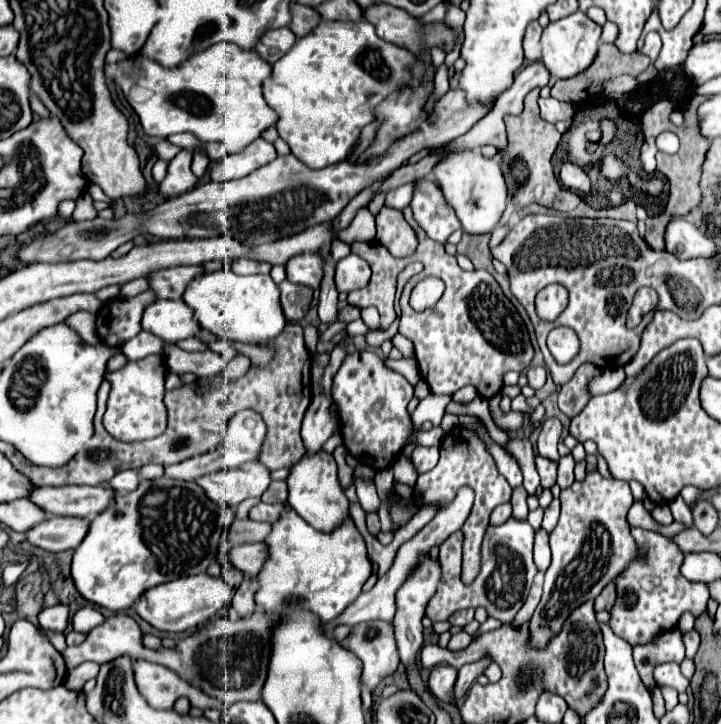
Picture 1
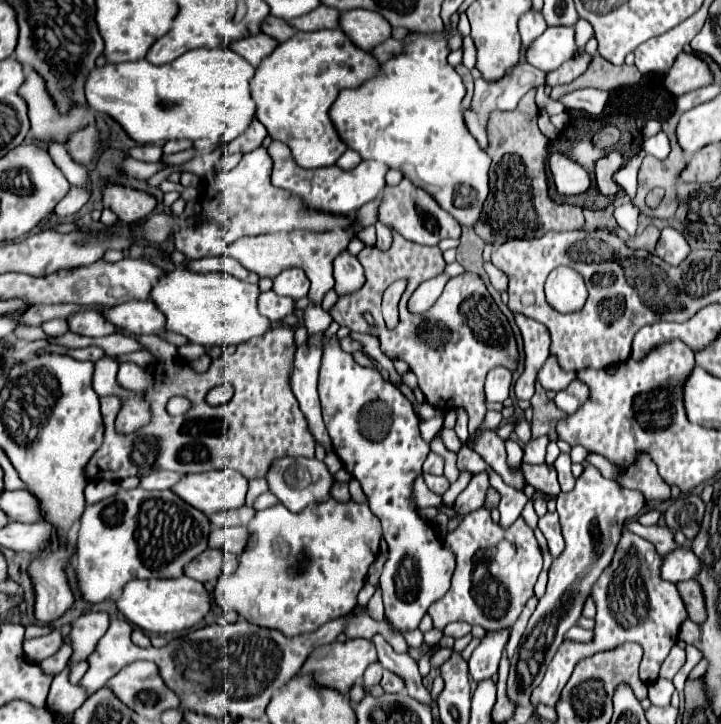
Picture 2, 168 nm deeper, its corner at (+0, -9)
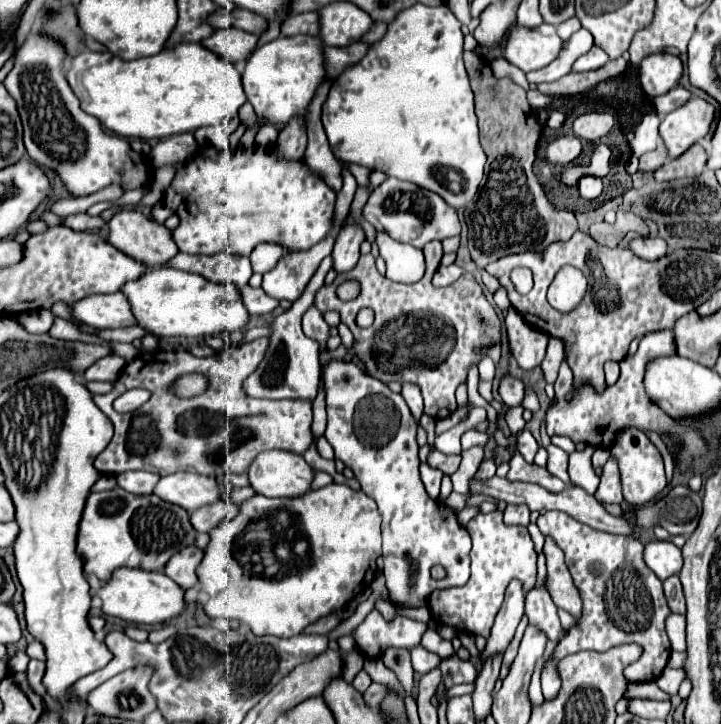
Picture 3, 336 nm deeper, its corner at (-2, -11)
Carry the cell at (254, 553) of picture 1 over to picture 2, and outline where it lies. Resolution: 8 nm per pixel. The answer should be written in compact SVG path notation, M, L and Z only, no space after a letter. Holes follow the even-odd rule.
M205 549L201 555L191 559L183 571L187 577L205 583L205 581L217 581L217 577L223 571L231 573L233 569L237 569L237 555L225 553L223 557L221 549Z

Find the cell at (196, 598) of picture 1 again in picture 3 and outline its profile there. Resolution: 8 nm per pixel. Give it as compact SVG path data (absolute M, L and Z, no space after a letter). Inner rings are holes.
M119 569L115 571L113 579L103 585L99 595L103 601L101 609L105 615L119 617L137 625L165 625L169 619L179 617L187 607L185 589L177 587L177 583L161 571L151 573L141 569Z

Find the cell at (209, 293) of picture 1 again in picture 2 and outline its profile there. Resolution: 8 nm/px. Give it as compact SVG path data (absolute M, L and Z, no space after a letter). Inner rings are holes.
M175 269L165 273L151 289L149 297L165 315L165 329L187 337L191 343L211 345L239 345L251 337L259 337L269 329L269 319L261 317L257 309L259 287L237 281L227 273L193 273Z

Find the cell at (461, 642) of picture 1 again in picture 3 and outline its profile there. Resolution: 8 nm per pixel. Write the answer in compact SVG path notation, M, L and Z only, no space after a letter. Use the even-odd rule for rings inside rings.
M419 645L419 647L415 647L415 649L411 649L411 661L413 661L413 669L415 669L417 673L433 671L433 669L437 669L437 667L439 667L439 663L441 663L439 655L429 653L429 651L427 651L427 649L423 649L421 645Z

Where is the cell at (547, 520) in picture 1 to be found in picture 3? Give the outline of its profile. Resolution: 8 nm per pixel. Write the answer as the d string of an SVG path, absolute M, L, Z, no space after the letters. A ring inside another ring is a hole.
M545 511L537 519L537 527L545 537L551 537L559 549L563 549L565 563L583 599L583 615L577 627L567 631L567 637L559 641L559 645L541 669L541 685L545 699L551 701L559 693L559 659L587 649L607 651L621 643L643 645L641 661L631 663L625 669L625 677L631 683L655 681L665 669L671 653L671 643L665 631L665 619L671 615L671 609L667 607L663 595L663 583L647 567L647 563L643 563L643 543L633 537L611 535L591 529L571 519L569 515L563 515L561 511Z

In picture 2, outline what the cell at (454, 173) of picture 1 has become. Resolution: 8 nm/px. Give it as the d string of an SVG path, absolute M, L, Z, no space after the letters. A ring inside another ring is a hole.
M456 12L451 17L451 29L443 29L441 33L407 33L403 39L403 51L381 63L379 73L367 79L363 85L355 89L343 89L331 105L329 117L347 149L357 151L361 159L375 159L391 169L399 169L403 177L425 189L461 225L473 227L473 221L477 221L485 197L489 195L491 161L465 125L465 109L461 105L465 97L465 85L455 67L447 63L447 55L451 53L447 41L457 33L457 21L459 13Z

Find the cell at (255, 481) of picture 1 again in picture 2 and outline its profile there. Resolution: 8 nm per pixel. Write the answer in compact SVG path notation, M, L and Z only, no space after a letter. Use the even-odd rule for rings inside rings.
M233 469L183 475L173 485L173 493L209 515L217 513L217 509L237 509L245 505L247 479Z

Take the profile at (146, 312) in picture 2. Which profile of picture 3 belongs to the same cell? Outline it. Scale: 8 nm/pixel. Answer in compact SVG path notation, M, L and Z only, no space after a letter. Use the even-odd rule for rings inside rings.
M123 293L89 295L73 303L71 309L75 319L97 329L119 329L137 325L137 319L131 311L131 303L127 303Z

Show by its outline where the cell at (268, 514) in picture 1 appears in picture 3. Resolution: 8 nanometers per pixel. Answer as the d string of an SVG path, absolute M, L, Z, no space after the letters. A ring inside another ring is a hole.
M219 501L219 503L213 503L213 505L193 511L191 523L197 529L197 533L209 533L219 523L223 523L223 519L229 519L235 515L239 515L239 505L235 505L231 501Z

